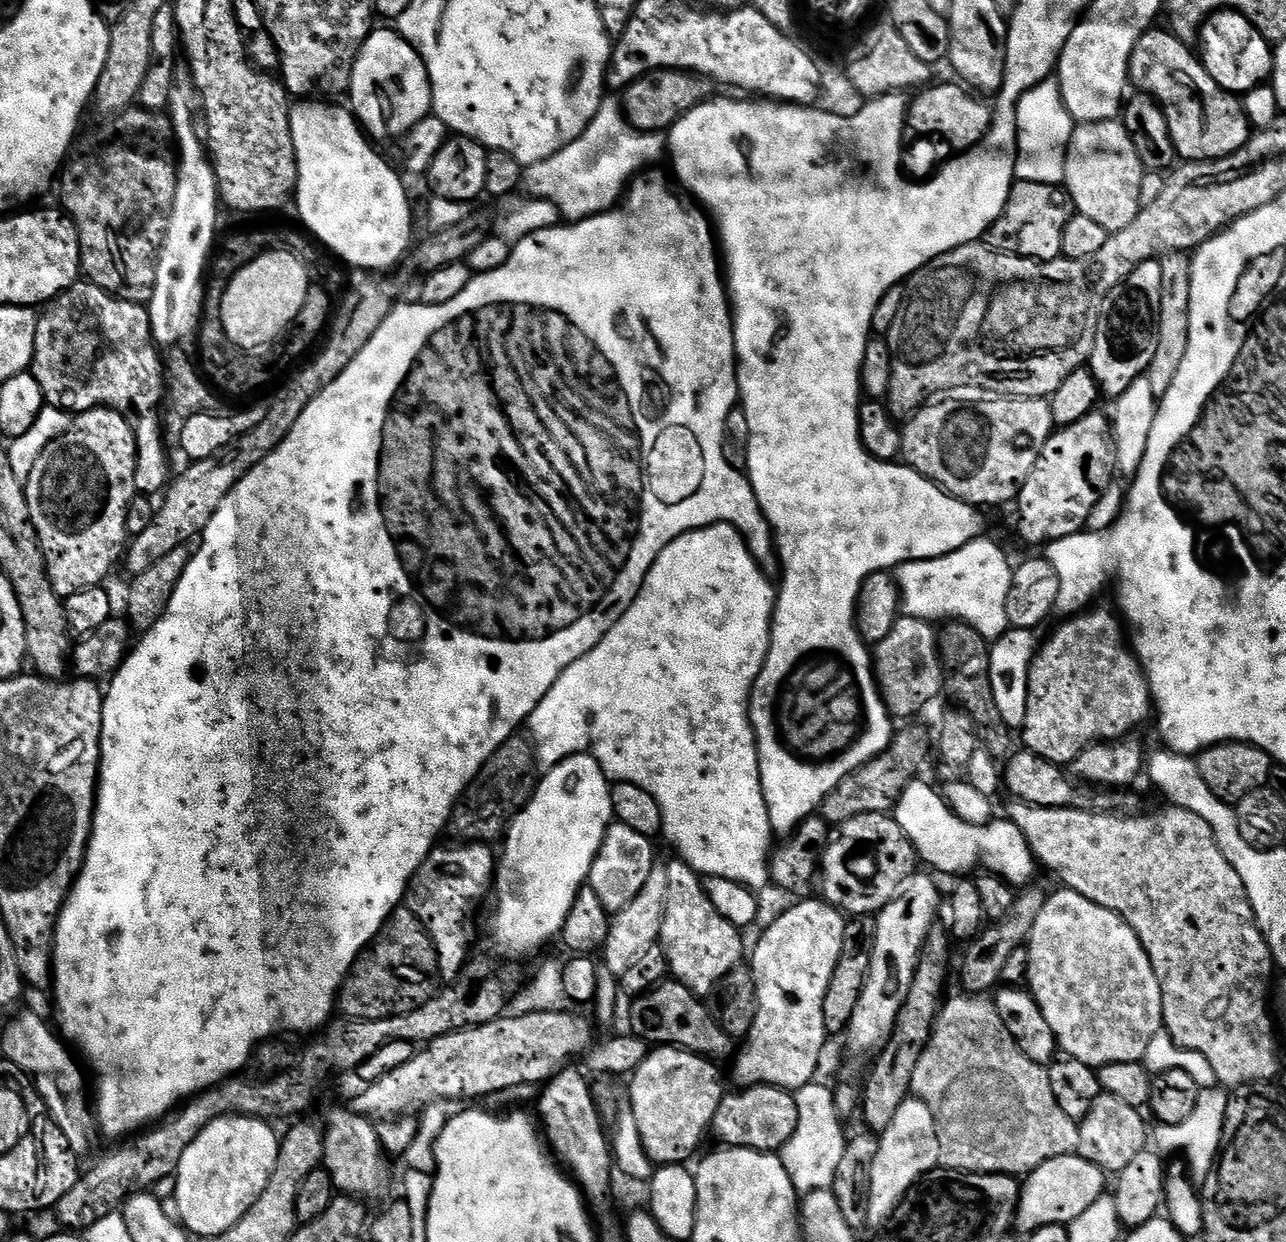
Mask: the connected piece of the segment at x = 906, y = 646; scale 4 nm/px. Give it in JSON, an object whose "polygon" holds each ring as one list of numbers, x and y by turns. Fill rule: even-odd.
{"polygon":[[901,615,894,630,890,630,890,634,886,634,886,638,882,638,882,642,875,645,874,675,880,696,893,717,912,716,915,712,922,711,936,695,941,695,944,686,945,671,941,667,937,629,927,620]]}

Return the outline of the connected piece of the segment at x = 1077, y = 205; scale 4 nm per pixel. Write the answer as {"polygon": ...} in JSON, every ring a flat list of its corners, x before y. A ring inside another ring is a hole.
{"polygon":[[1113,119,1092,123,1079,123,1073,127,1071,140,1068,143,1067,158,1064,163,1064,188,1072,199,1073,207,1079,215,1093,219,1110,234,1121,232,1126,226,1134,222,1140,213,1142,178,1146,169,1138,158,1133,139,1130,138,1123,121],[1096,176,1103,178,1102,186,1096,186]]}

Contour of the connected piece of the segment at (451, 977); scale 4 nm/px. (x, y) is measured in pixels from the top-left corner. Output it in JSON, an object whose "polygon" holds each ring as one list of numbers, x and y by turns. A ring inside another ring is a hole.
{"polygon":[[482,842,454,844,452,848,437,845,408,884,406,906,420,919,434,942,443,981,455,981,470,958,468,947,472,936,468,933,467,920,476,904,482,903,487,894,489,897,495,881,496,856,489,848]]}

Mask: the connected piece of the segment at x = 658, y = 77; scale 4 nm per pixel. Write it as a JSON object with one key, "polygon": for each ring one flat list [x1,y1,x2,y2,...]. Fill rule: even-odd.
{"polygon":[[655,68,623,89,624,117,629,127,638,132,667,133,687,112,713,95,711,87,713,85,705,77,697,76,694,72,682,72,678,68]]}

